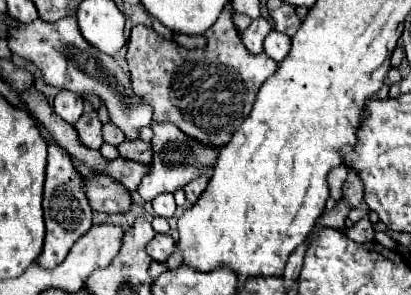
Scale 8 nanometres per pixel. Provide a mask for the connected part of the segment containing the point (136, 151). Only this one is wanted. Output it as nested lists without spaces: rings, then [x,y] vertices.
[[[137,139],[135,143],[121,143],[117,149],[119,149],[119,155],[121,157],[135,159],[139,163],[151,163],[151,157],[153,157],[151,143],[141,141],[141,139]]]

